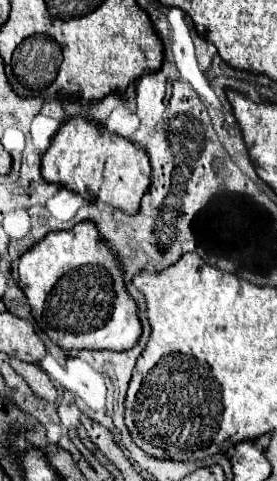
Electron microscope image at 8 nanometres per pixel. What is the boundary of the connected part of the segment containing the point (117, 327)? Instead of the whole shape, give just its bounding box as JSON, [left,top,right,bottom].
[19,222,141,352]

